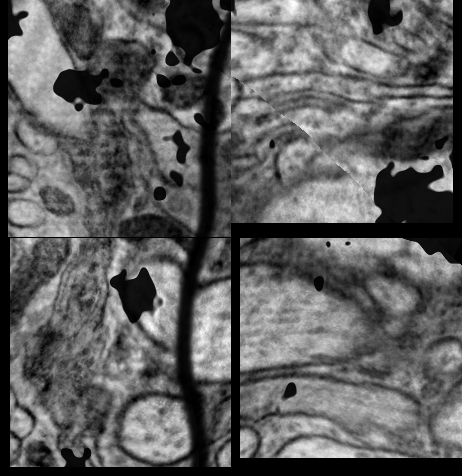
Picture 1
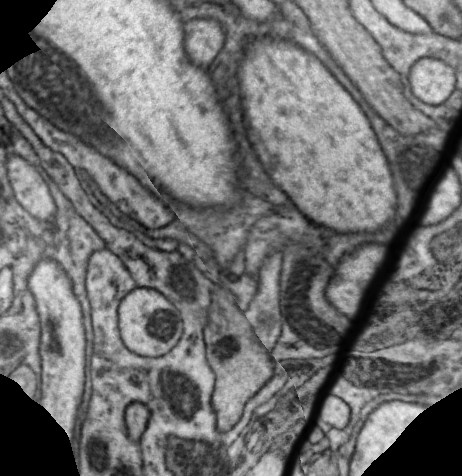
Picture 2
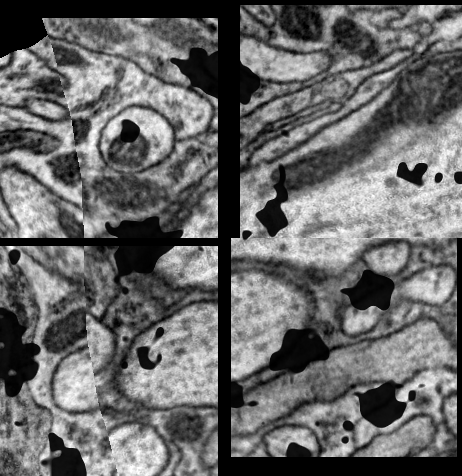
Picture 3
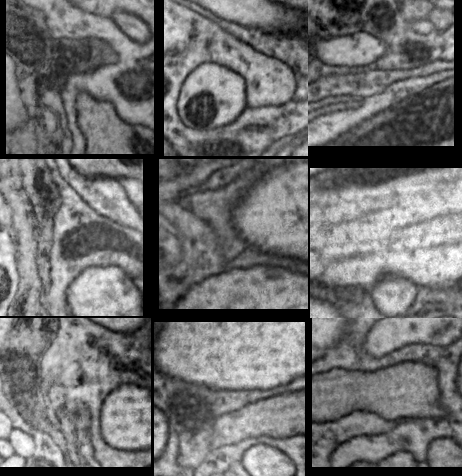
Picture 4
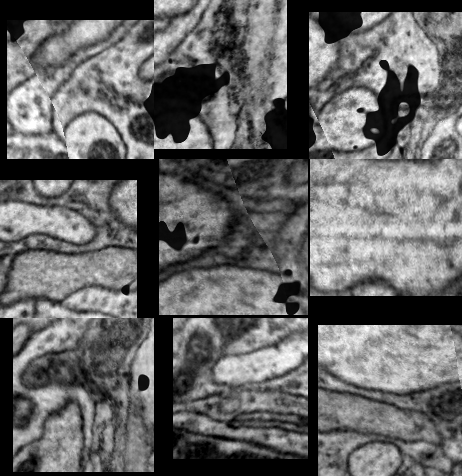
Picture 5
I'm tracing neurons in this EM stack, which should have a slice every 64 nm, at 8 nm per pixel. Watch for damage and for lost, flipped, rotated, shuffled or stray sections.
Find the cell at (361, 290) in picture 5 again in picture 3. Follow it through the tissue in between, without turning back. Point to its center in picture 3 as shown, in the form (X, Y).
(390, 259)

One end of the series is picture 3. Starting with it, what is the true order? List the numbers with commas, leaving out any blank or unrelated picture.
3, 5, 4, 2, 1

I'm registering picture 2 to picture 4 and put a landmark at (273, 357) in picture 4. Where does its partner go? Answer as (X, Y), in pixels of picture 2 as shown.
(331, 116)

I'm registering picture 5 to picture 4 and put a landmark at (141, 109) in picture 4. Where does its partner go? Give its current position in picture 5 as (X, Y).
(18, 436)

